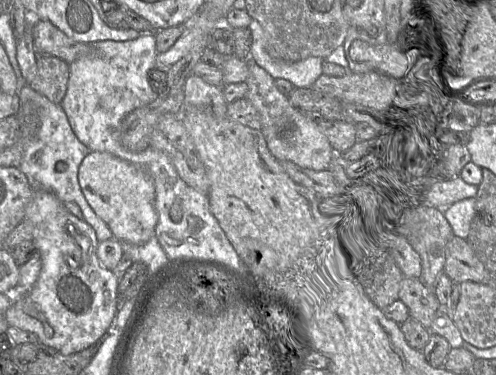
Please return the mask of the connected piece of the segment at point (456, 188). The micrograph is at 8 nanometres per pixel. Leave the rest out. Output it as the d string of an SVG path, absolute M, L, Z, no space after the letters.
M459 175L450 179L435 179L426 202L444 211L455 202L476 198L477 191L478 186L466 183Z

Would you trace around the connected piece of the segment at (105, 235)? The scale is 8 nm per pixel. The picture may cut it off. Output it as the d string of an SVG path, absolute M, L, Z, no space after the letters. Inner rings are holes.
M29 85L24 86L19 92L21 113L37 114L39 128L35 136L25 145L22 162L18 167L27 177L29 186L34 192L44 190L54 193L61 202L75 202L82 211L83 219L95 230L99 242L113 237L108 225L99 218L87 202L78 180L78 171L83 159L90 153L90 150L77 138L73 132L67 116L60 104L51 102L44 95L33 90ZM57 162L66 164L63 172L57 172Z

